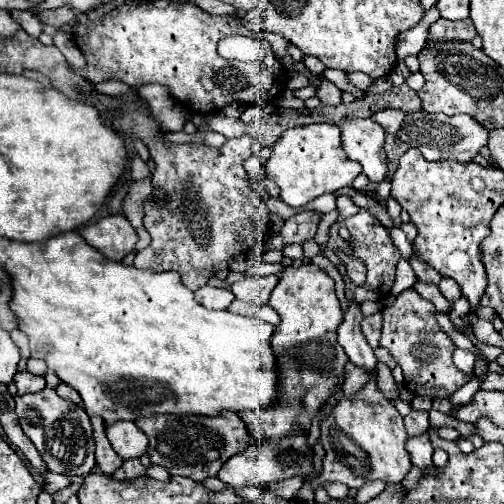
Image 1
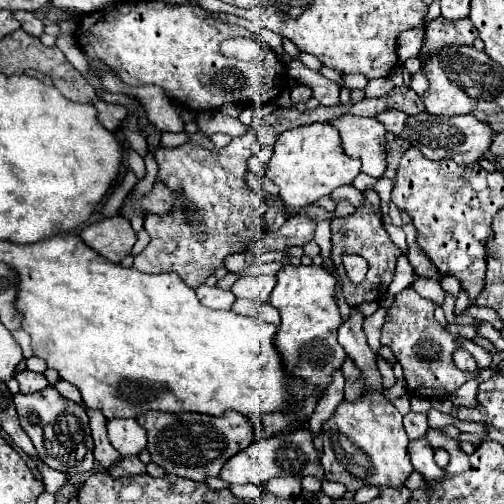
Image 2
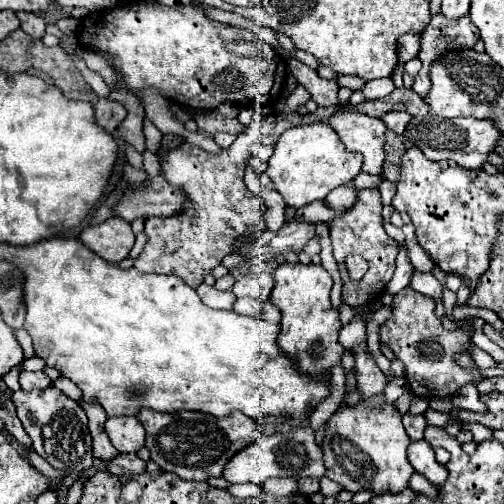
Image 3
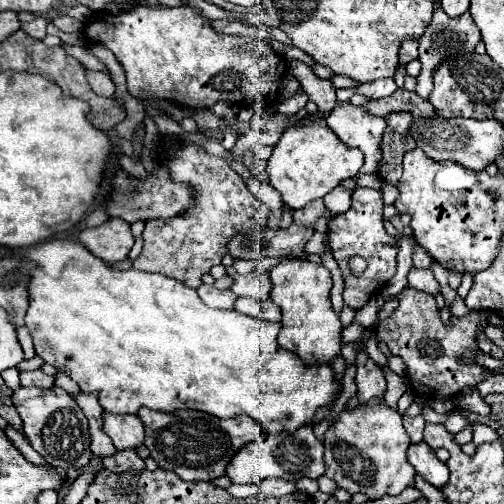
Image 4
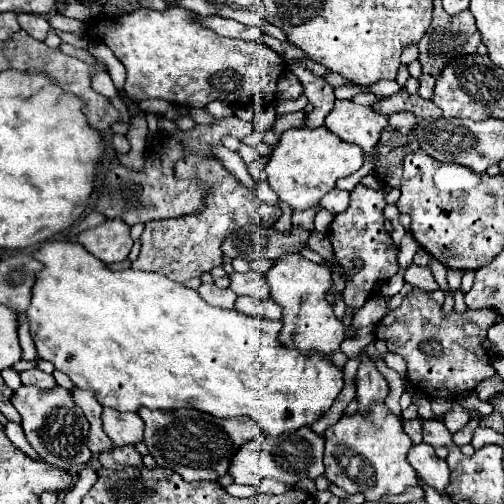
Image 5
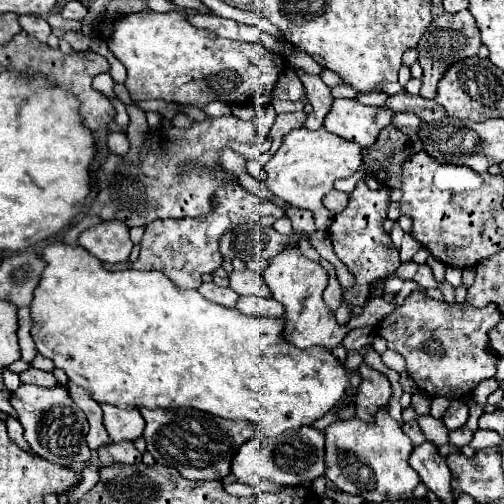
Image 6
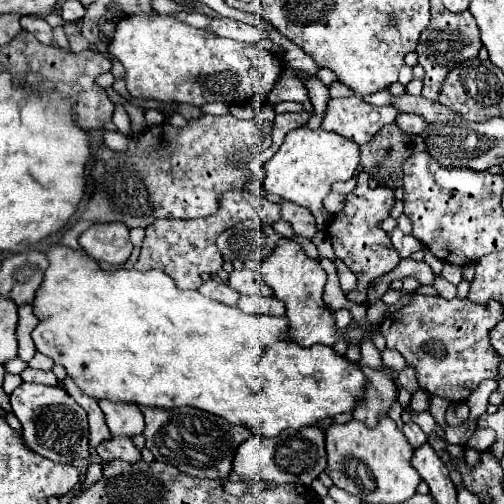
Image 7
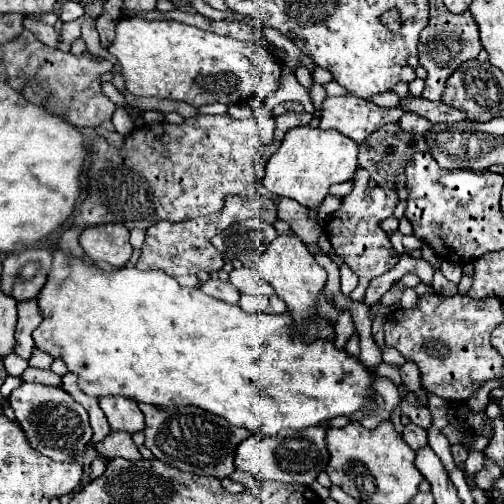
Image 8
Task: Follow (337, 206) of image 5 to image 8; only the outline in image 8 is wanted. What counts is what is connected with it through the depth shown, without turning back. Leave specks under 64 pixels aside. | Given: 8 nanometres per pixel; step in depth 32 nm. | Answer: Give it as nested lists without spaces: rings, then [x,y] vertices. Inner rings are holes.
[[[326,196],[326,198],[322,200],[322,204],[318,206],[318,210],[316,210],[316,212],[314,212],[314,210],[308,210],[308,216],[310,216],[310,218],[314,218],[314,220],[318,220],[318,216],[332,214],[336,206],[340,206],[340,198],[336,198],[336,196]]]

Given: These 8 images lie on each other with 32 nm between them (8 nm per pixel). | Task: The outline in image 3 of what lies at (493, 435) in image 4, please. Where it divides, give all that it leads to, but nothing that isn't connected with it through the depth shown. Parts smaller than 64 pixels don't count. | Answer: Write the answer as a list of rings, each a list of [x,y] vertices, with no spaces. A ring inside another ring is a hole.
[[[466,422],[462,428],[464,428],[464,430],[472,430],[475,436],[474,442],[476,442],[476,444],[486,442],[486,440],[492,438],[492,430],[486,428],[486,426],[482,426],[482,424],[468,424],[468,422]]]

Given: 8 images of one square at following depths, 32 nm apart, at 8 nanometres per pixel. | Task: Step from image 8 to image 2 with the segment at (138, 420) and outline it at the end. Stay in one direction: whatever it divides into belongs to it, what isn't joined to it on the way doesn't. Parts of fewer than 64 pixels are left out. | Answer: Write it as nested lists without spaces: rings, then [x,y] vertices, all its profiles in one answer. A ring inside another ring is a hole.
[[[134,418],[108,420],[108,438],[120,456],[138,454],[146,448],[146,430]]]

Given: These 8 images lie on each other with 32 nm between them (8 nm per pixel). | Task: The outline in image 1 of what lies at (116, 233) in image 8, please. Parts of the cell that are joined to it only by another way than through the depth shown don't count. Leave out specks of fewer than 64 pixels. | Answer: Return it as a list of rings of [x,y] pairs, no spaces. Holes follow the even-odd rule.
[[[124,214],[100,218],[98,222],[84,226],[80,234],[92,248],[114,262],[120,262],[126,254],[130,254],[138,240]]]

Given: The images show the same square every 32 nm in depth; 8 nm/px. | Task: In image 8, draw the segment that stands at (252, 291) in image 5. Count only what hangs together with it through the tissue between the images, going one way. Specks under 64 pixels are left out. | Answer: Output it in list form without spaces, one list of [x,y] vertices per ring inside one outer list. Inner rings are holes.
[[[238,268],[230,272],[230,284],[236,286],[240,294],[256,294],[256,296],[272,296],[274,288],[260,278],[260,274],[252,268]]]

